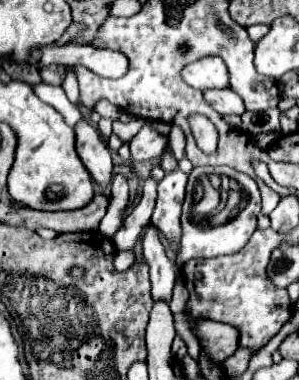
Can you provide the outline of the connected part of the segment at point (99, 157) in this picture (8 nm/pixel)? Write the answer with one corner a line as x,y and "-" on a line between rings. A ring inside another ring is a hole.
84,118
74,126
74,134
76,134
76,152
84,162
84,166
88,168
88,172
92,174
94,182
98,182
100,186
110,184
112,158
106,140

